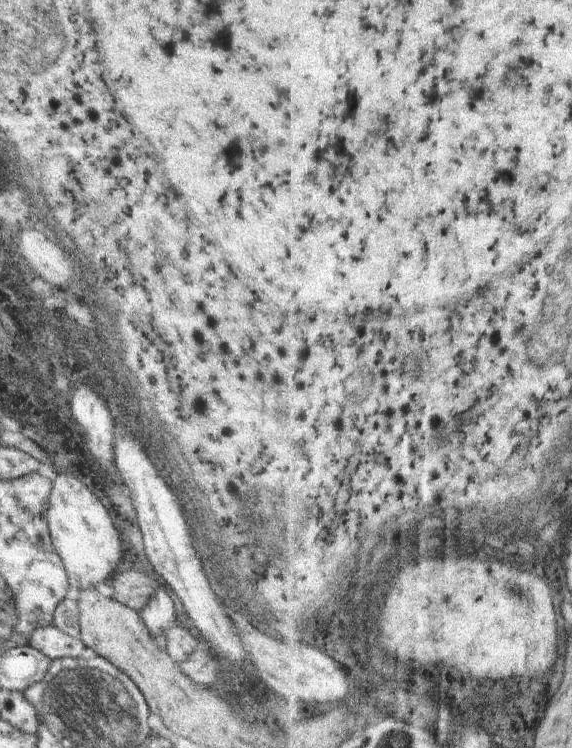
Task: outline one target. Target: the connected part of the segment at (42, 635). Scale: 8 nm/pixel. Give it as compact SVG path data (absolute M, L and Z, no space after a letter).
M53 625L34 630L30 635L28 645L42 651L52 660L78 658L87 650L87 646L80 638L68 636Z

